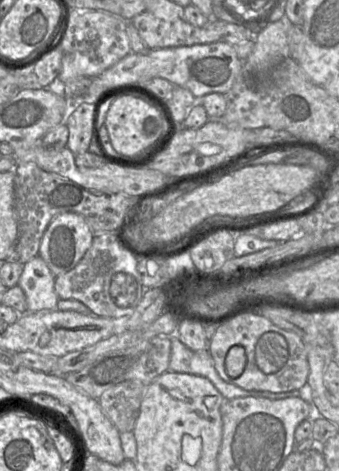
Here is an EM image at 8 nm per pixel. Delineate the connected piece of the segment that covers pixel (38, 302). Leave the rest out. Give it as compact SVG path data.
M40 255L23 265L18 285L26 295L28 312L59 310L57 305L60 298L55 291L55 278Z

